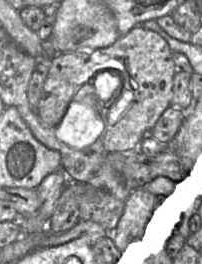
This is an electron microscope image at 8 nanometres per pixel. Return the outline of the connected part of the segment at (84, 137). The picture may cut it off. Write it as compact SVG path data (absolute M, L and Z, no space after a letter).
M95 80L91 84L85 84L79 89L69 103L62 120L57 127L54 128L56 138L75 149L88 147L99 138L104 138L104 135L109 128L105 117L102 115L99 108L99 106L107 108L107 103L104 100L101 100L96 93L84 94L84 90L88 87L92 88L94 83Z

